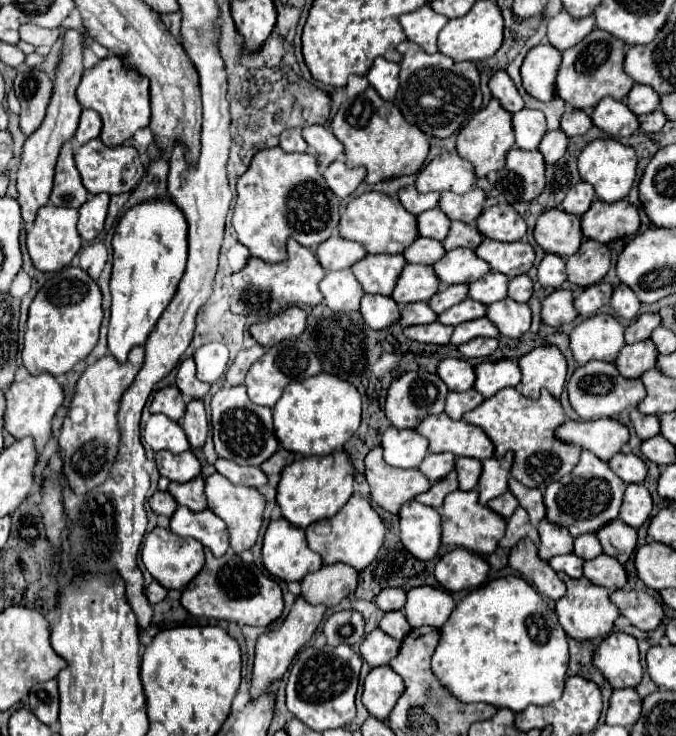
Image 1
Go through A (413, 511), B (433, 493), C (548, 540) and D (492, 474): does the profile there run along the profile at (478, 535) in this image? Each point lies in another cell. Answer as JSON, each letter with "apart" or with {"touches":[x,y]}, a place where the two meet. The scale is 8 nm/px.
{"A":{"touches":[441,525]},"B":{"touches":[446,496]},"C":"apart","D":{"touches":[478,499]}}

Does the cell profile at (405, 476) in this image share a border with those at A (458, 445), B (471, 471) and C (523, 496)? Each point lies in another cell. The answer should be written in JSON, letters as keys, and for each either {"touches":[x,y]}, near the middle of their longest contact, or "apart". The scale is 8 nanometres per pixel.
{"A":"apart","B":"apart","C":"apart"}

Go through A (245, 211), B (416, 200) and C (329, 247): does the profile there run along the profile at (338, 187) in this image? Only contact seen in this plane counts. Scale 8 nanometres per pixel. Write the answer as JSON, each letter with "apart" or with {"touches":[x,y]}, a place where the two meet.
{"A":{"touches":[329,186]},"B":"apart","C":"apart"}

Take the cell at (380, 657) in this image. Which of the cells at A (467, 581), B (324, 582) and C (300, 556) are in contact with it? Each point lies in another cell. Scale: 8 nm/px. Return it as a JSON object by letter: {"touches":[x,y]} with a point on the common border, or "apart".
{"A":"apart","B":"apart","C":"apart"}

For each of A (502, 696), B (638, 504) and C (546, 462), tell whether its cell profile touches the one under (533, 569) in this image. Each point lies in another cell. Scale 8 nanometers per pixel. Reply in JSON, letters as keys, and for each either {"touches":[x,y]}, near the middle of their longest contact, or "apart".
{"A":{"touches":[535,589]},"B":"apart","C":"apart"}

